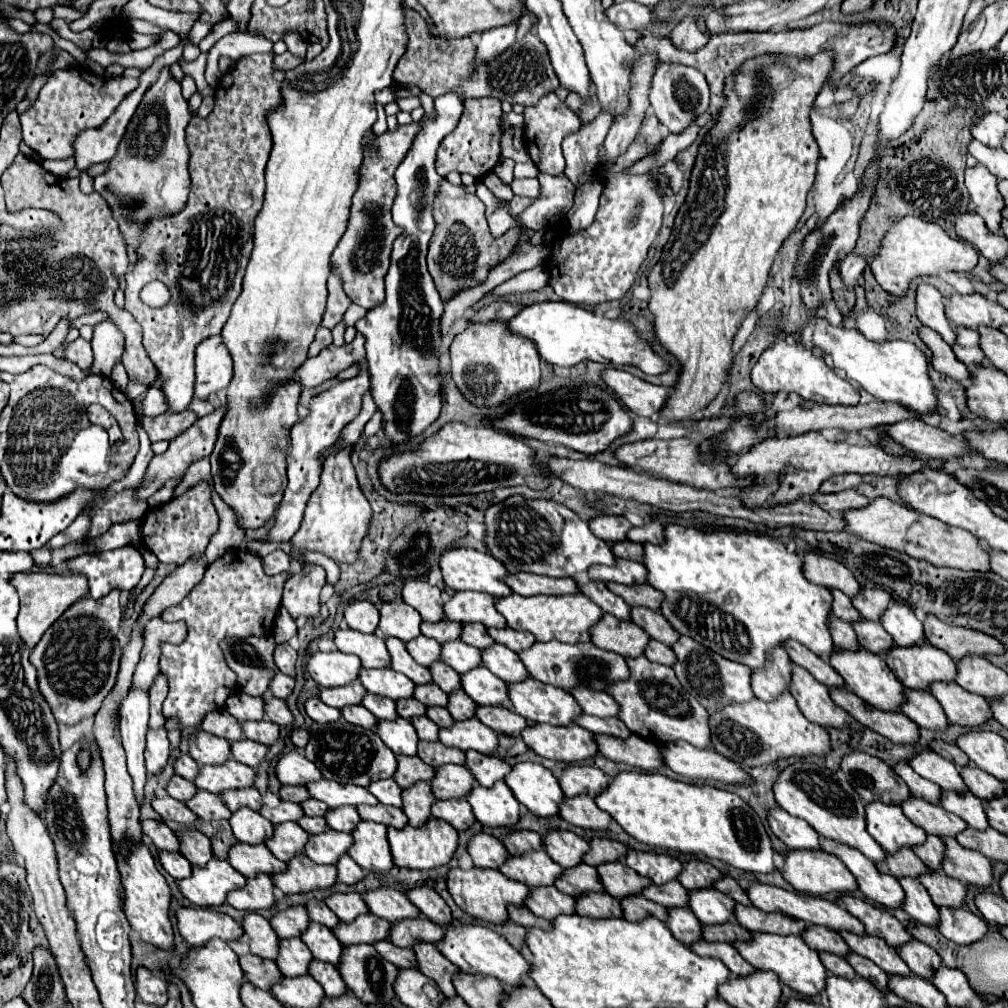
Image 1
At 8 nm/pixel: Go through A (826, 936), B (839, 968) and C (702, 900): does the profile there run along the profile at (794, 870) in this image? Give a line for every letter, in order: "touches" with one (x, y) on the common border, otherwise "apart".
A: apart
B: apart
C: apart

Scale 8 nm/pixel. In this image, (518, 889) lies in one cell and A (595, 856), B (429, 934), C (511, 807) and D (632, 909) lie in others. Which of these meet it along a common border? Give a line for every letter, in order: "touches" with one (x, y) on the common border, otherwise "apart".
A: apart
B: apart
C: apart
D: apart

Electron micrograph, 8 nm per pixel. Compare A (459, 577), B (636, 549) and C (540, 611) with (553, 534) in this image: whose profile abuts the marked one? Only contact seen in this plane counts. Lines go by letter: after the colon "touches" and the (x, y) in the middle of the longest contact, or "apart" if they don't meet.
A: touches (499, 561)
B: touches (612, 551)
C: apart

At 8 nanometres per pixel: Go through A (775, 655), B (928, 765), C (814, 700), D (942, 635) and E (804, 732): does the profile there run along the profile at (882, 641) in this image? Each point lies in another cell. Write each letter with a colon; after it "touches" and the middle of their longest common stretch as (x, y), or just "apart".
A: apart
B: apart
C: apart
D: apart
E: apart

